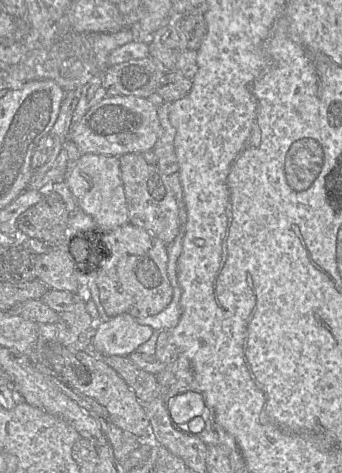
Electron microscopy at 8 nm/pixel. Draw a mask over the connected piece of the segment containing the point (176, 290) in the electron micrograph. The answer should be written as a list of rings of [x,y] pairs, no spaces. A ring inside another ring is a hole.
[[[181,252],[176,260],[171,260],[171,264],[167,264],[168,278],[172,287],[171,302],[163,311],[156,315],[143,318],[135,318],[139,324],[150,326],[153,330],[157,331],[171,330],[178,324],[181,316],[180,301],[182,295],[182,290],[179,285],[177,276],[177,263],[180,255]]]

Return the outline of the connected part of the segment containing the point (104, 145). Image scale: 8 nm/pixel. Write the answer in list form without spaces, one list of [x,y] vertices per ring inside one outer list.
[[[106,96],[92,106],[77,125],[71,124],[68,138],[81,154],[100,154],[120,157],[127,153],[151,151],[160,136],[157,107],[148,98],[137,96]]]

